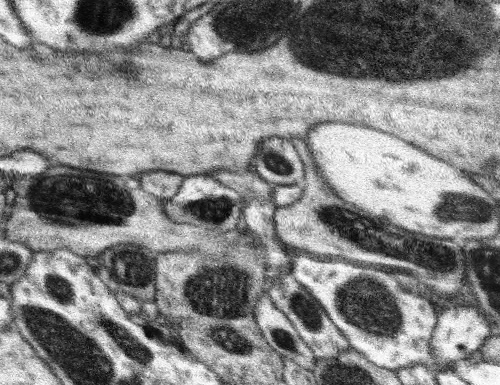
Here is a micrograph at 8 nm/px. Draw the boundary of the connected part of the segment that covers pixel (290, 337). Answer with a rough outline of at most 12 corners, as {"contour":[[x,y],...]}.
{"contour":[[266,289],[256,299],[261,335],[281,358],[313,368],[317,357]]}

